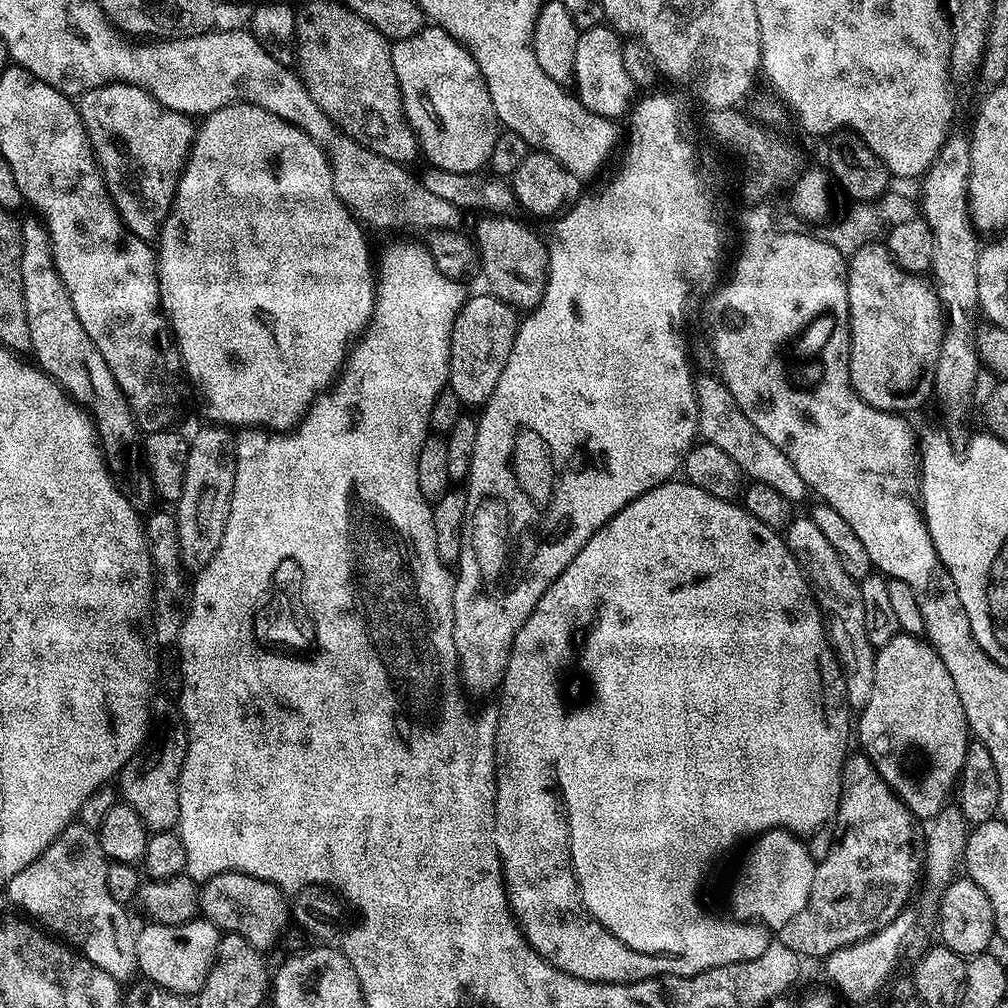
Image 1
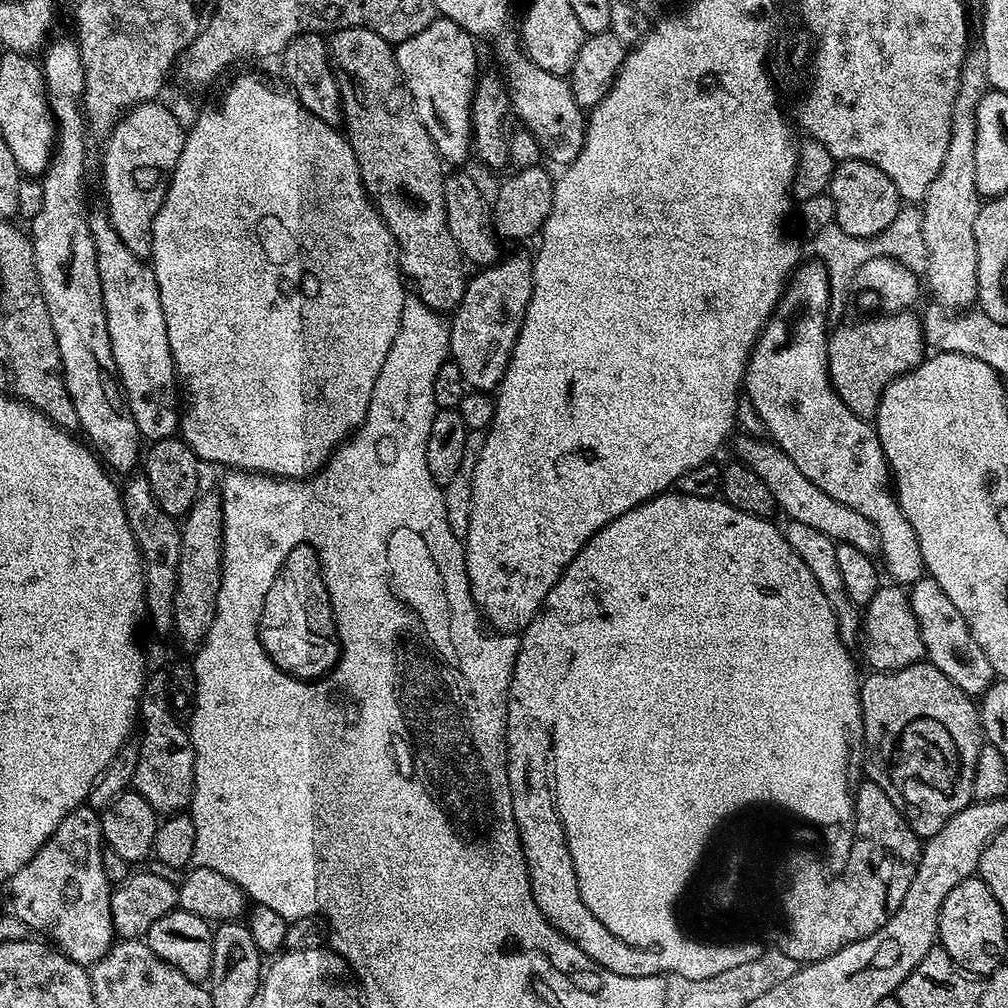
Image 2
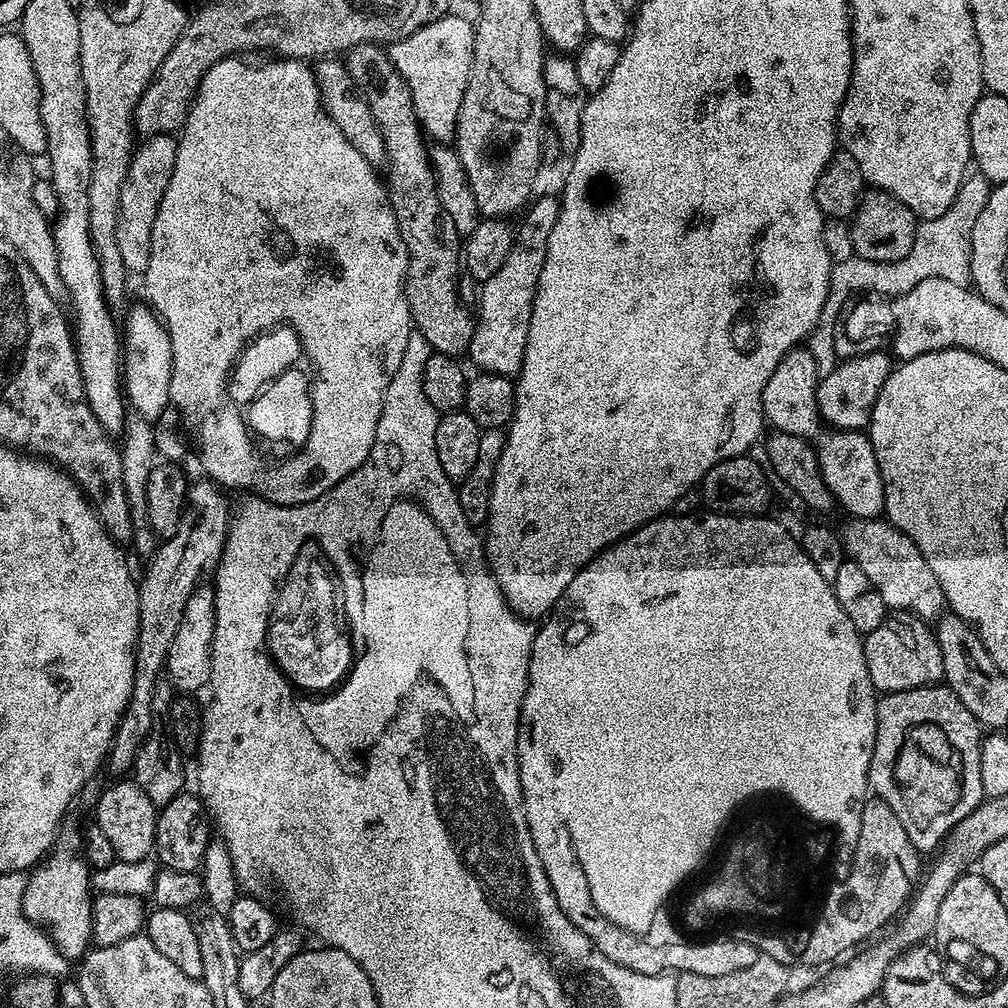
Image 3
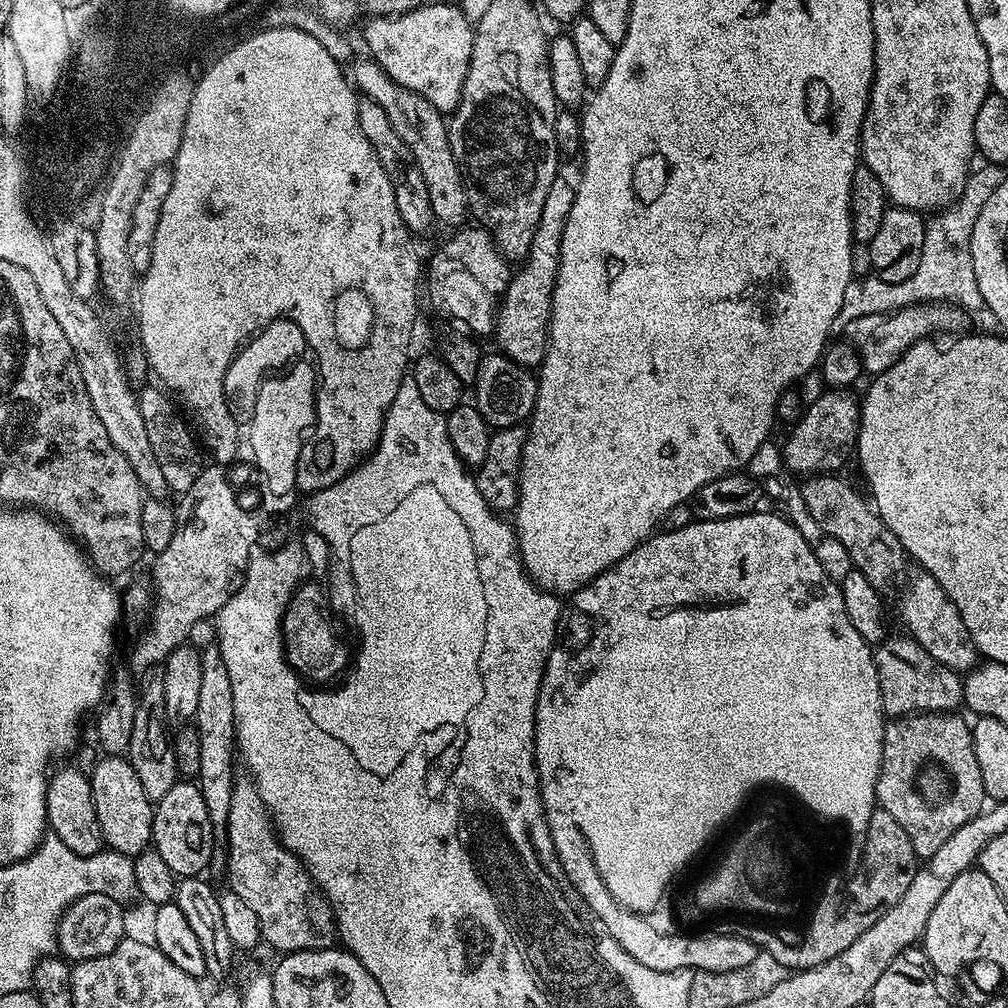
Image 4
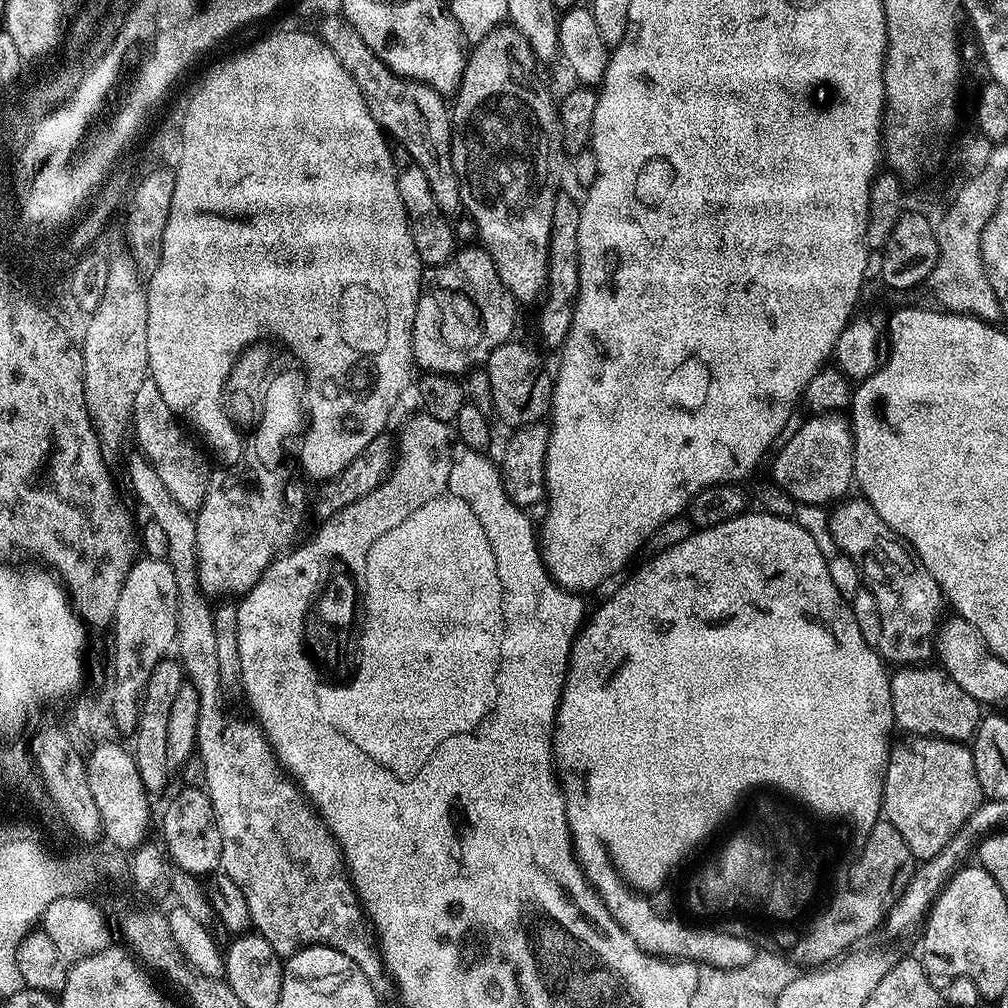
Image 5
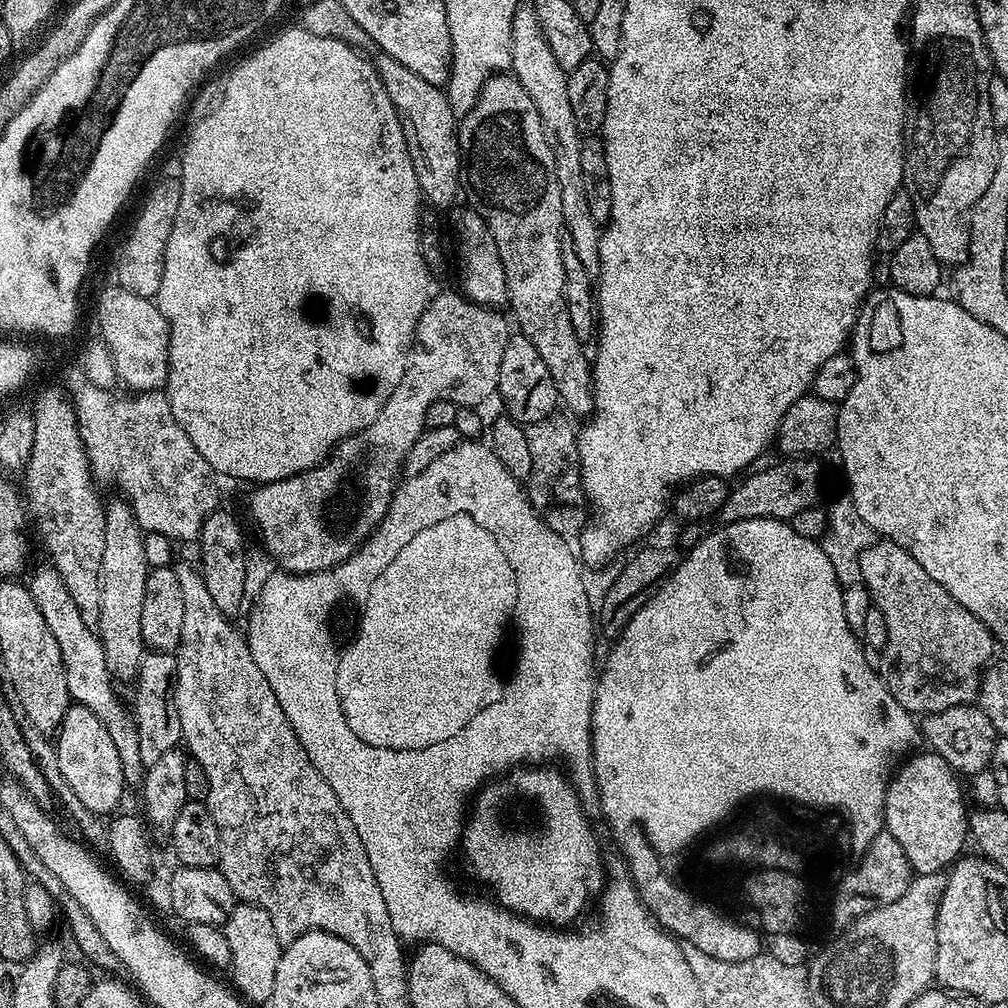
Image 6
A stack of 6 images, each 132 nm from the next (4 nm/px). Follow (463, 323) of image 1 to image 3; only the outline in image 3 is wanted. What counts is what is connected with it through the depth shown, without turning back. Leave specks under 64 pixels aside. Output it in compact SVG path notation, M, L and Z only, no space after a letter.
M559 195L538 196L527 205L523 213L524 221L520 228L518 224L515 229L506 262L498 266L498 270L489 280L479 285L480 313L477 311L474 316L472 341L467 355L472 356L473 362L477 364L475 367L481 372L515 378L519 376L520 367L524 365L526 338L530 334L530 314L534 306L538 278L546 262L546 242L550 238L550 230L554 230L554 222L558 222L560 213Z

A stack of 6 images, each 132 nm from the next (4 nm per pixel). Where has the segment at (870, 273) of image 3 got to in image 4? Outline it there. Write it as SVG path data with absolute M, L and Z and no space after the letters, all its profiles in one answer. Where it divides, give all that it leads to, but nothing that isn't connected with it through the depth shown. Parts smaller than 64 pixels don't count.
M985 163L983 167L969 171L967 180L964 181L952 203L939 214L933 215L931 217L933 220L927 221L918 270L914 270L914 274L910 274L906 282L888 284L874 274L867 275L863 279L852 279L850 286L846 286L845 297L842 298L842 310L838 310L837 329L842 330L844 327L847 329L856 319L867 315L888 316L906 306L922 304L926 300L942 300L957 304L969 314L975 314L984 308L982 290L978 290L978 278L974 278L974 258L970 254L970 242L974 234L974 222L978 222L982 206L990 202L990 194L994 194L1006 172L998 164Z

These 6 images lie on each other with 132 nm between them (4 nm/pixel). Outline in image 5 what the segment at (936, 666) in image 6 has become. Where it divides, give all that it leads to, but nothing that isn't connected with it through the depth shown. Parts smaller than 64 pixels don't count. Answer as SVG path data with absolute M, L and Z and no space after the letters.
M848 498L837 503L831 509L828 521L837 549L859 566L863 587L872 592L874 602L878 602L878 610L882 614L882 638L878 638L875 647L879 651L881 660L889 665L923 665L925 662L931 661L928 659L933 659L934 656L934 637L937 635L938 625L942 620L940 611L946 608L944 595L940 593L938 582L934 582L930 570L926 570L926 566L916 557L915 552L900 539L900 535L890 526L886 526L886 522L882 522L882 518L876 513L874 506L870 506L863 498L852 499Z

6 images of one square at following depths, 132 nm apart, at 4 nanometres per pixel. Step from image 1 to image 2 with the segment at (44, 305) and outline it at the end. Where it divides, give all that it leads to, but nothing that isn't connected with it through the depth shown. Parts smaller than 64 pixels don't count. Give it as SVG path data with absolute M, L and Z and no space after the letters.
M71 35L60 36L43 49L42 71L48 104L56 121L56 143L48 170L42 177L42 210L30 222L30 239L34 266L38 274L38 286L50 314L50 326L54 326L54 338L58 338L58 354L62 358L62 370L70 402L78 410L79 431L85 432L87 443L94 440L142 440L138 426L130 414L128 400L120 386L114 366L114 352L110 350L110 336L106 326L106 312L102 302L102 288L96 270L96 251L88 229L89 209L84 209L84 167L88 164L88 148L84 139L90 136L82 107L84 95L84 67L80 57L80 45Z

